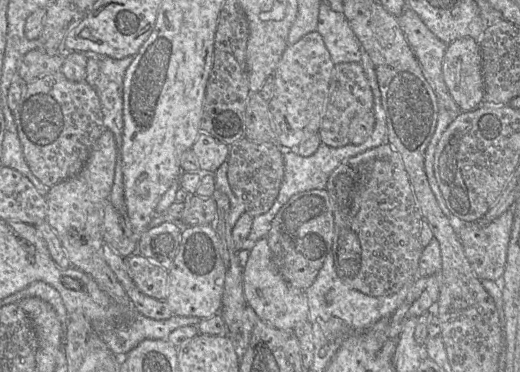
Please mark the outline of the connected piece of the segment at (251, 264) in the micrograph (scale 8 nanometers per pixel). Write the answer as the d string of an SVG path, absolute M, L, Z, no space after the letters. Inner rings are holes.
M267 238L258 240L255 246L249 251L246 265L242 268L242 285L246 305L254 310L260 320L272 327L281 330L293 330L298 323L307 320L309 306L305 291L292 286L277 271L272 261L272 254Z

